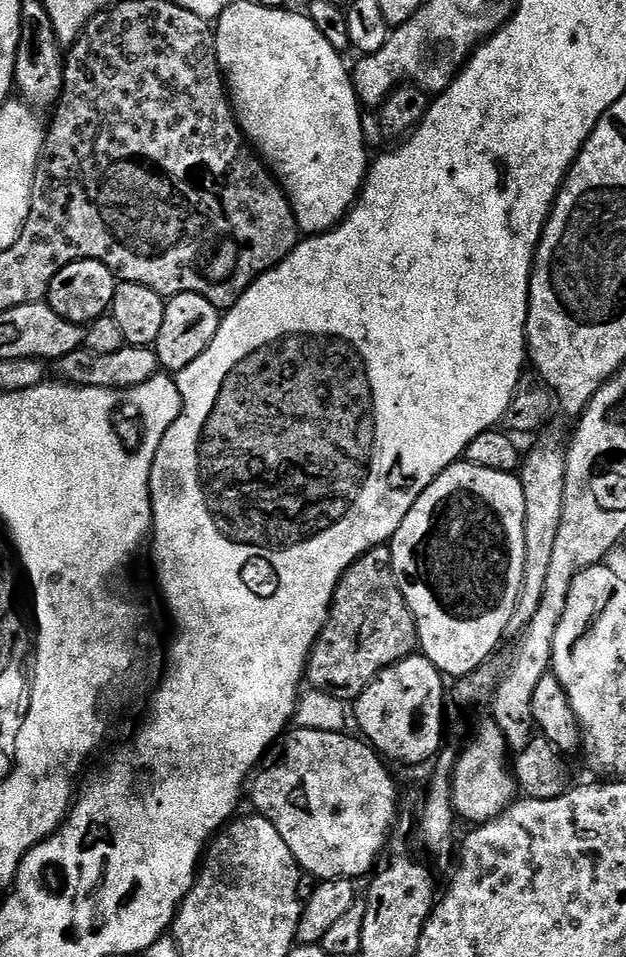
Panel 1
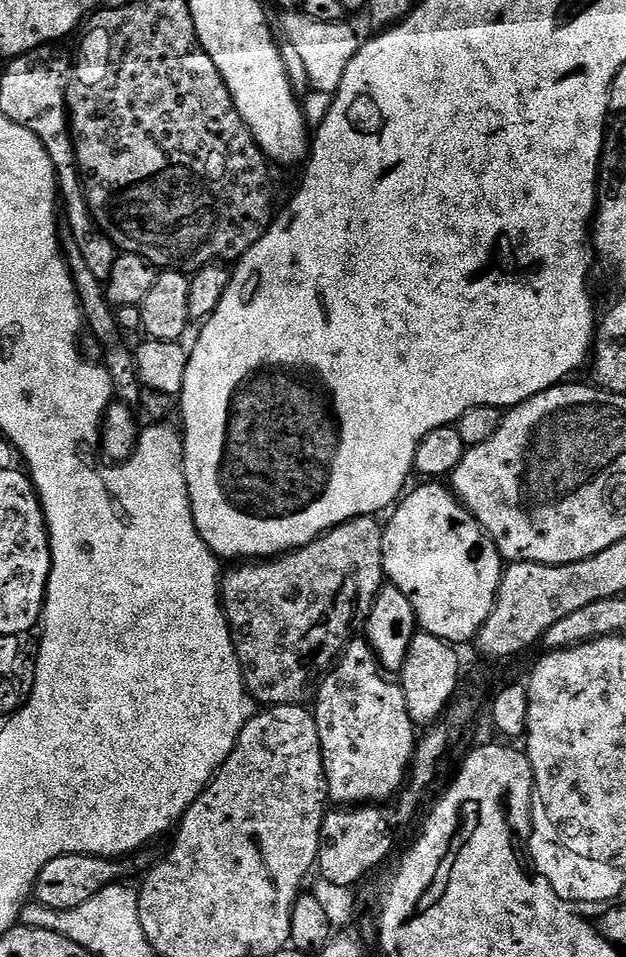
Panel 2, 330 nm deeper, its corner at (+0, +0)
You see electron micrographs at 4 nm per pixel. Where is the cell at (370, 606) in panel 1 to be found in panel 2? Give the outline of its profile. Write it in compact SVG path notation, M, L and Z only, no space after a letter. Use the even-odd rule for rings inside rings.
M359 516L353 520L346 521L345 524L339 524L337 528L331 528L317 540L312 540L306 546L296 548L293 552L285 552L283 556L275 558L265 558L259 562L244 562L239 566L223 573L222 583L220 585L220 598L224 605L224 613L228 615L228 625L232 631L232 641L234 650L238 654L240 669L244 675L244 686L252 699L260 706L275 706L278 704L302 704L307 705L316 695L316 689L322 679L322 674L327 673L332 665L340 659L340 653L344 647L351 642L357 635L356 632L365 627L368 622L368 615L374 606L376 596L380 589L385 587L386 577L384 575L384 555L382 546L384 545L384 530L376 516Z

